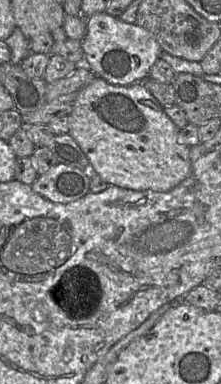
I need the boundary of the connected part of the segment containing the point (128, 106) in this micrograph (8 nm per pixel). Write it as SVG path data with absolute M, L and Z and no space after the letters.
M96 76L82 88L72 102L69 132L89 160L89 171L98 174L109 186L137 192L169 192L191 174L190 147L181 142L180 129L166 115L145 84L113 85Z

